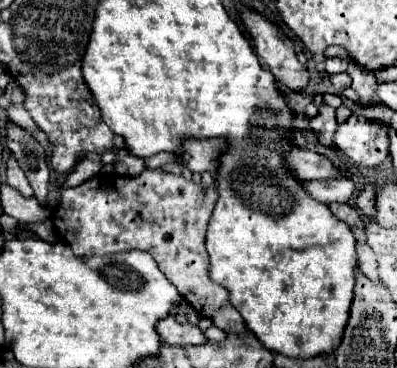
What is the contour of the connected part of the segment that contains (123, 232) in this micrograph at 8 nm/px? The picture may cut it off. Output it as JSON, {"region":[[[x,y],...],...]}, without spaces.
{"region":[[[148,168],[136,178],[110,174],[102,180],[98,174],[62,192],[52,224],[58,236],[72,246],[76,256],[130,250],[148,252],[164,276],[178,288],[182,298],[194,306],[200,316],[212,318],[230,302],[228,290],[210,280],[208,252],[204,246],[204,234],[216,198],[216,186],[202,192],[198,184],[160,168]]]}

